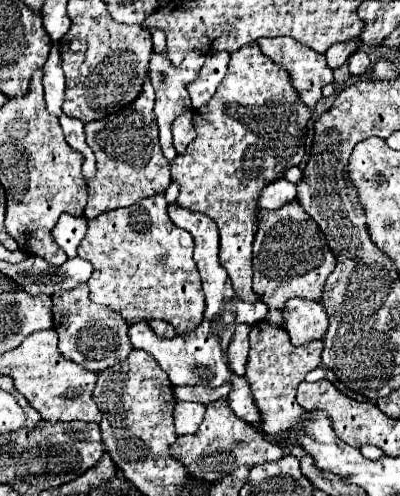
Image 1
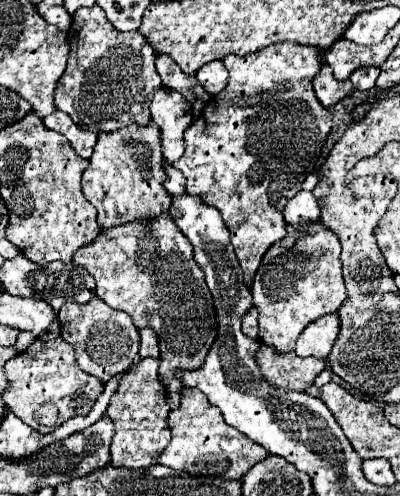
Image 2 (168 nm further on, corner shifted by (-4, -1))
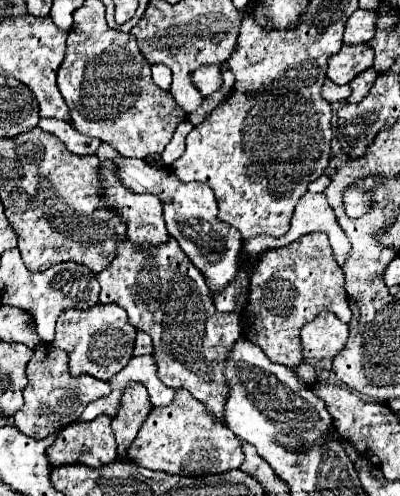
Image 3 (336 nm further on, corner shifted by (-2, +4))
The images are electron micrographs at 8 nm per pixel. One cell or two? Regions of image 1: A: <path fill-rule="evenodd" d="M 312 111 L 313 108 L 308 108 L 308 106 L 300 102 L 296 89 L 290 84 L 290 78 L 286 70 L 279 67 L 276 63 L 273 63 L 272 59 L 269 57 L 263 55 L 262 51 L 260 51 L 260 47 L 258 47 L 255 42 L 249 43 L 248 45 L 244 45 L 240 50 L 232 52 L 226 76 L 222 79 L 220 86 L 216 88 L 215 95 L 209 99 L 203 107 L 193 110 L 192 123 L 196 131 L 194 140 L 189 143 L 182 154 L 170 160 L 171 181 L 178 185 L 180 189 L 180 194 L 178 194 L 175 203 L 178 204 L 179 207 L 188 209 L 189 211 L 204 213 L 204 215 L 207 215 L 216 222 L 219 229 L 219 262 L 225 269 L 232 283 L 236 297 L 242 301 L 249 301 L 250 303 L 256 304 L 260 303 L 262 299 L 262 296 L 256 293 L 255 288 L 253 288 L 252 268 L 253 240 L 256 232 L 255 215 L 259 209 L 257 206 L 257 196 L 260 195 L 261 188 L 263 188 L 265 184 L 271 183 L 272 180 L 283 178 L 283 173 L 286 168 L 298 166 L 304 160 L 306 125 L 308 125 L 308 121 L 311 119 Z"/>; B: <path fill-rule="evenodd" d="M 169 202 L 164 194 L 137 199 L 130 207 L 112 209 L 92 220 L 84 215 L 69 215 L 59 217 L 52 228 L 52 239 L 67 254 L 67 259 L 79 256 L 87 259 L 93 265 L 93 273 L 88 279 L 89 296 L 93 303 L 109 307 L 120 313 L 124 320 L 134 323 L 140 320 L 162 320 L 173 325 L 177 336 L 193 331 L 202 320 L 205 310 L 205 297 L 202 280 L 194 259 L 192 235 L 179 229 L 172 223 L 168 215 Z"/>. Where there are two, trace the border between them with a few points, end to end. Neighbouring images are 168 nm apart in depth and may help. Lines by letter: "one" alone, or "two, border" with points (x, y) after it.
A: one
B: two, border (88, 219), (85, 233), (76, 247), (77, 255)

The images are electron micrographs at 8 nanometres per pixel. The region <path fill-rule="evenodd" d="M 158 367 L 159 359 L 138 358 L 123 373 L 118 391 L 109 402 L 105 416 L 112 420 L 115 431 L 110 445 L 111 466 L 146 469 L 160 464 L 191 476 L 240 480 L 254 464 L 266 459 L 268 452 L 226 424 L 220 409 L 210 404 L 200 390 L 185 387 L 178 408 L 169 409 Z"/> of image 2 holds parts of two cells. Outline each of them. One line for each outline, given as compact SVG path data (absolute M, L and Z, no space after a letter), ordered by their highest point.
M137 359L132 367L123 373L118 391L109 402L105 416L108 416L114 424L114 436L110 445L111 466L116 468L146 469L158 464L160 454L168 446L171 440L171 432L168 427L169 409L166 397L167 390L159 380L159 359Z
M185 387L181 391L178 408L168 413L168 427L171 440L160 454L158 464L169 466L191 476L244 479L254 464L266 459L268 452L248 436L226 424L220 409L205 399L203 392L196 388Z

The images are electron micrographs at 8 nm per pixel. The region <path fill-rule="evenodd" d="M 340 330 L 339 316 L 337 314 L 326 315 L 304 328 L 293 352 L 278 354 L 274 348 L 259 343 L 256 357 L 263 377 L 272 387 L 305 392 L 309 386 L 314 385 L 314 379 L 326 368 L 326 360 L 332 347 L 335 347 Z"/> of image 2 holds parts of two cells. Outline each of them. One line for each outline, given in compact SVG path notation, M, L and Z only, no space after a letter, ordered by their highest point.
M337 314L323 316L304 328L293 352L300 358L327 360L332 347L335 347L340 330L341 323Z
M259 343L256 353L260 371L275 388L305 392L327 365L325 359L300 358L296 352L278 354L274 348Z

